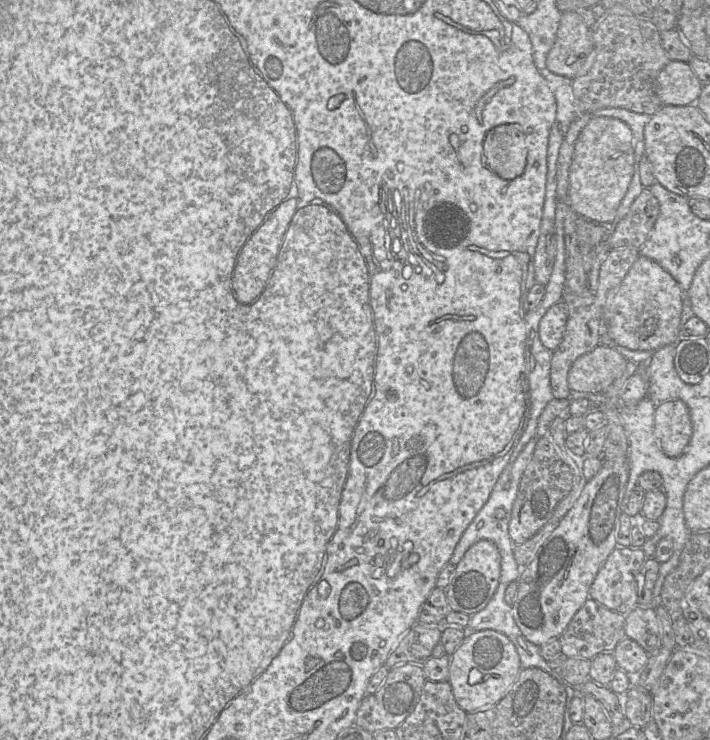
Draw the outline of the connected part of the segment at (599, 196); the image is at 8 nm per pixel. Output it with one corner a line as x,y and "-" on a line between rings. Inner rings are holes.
594,117
583,128
571,161
561,156
557,164
557,196
565,200
581,217
595,223
611,223
631,182
635,158
630,127
617,118
-
570,163
570,168
567,169

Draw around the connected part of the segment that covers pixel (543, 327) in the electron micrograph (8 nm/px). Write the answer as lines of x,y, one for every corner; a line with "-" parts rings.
560,300
552,305
540,320
540,341
551,352
554,352
563,340
567,319
567,305

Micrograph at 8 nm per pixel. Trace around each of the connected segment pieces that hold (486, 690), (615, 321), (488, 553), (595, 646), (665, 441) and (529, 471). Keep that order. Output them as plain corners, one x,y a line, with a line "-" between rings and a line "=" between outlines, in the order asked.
494,630
467,633
465,640
450,658
448,682
457,705
466,713
482,706
494,706
504,698
521,671
514,644
504,634
=
640,256
622,282
609,292
602,309
602,327
609,340
629,350
657,351
679,341
683,292
659,264
=
482,539
470,546
456,564
449,584
444,589
451,611
471,616
484,609
498,587
500,572
501,556
493,542
=
589,598
575,613
566,629
557,639
560,642
563,655
592,659
601,653
612,653
616,645
625,637
625,615
611,611
=
668,400
655,408
654,433
664,454
670,458
682,455
692,435
693,424
686,404
=
547,437
537,439
531,460
520,479
511,511
508,532
514,545
532,538
553,516
557,505
573,487
573,473
559,457
556,447

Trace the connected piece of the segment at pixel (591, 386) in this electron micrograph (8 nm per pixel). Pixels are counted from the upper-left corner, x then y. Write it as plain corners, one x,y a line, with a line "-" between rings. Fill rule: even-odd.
598,345
571,365
568,372
569,388
571,392
605,392
630,365
636,364
630,364
613,347

